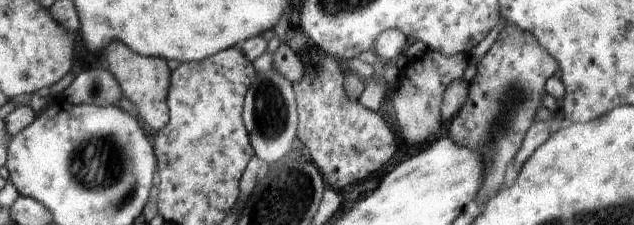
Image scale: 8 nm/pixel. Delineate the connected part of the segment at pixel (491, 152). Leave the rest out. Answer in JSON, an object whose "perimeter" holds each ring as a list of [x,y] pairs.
{"perimeter":[[[507,24],[476,68],[476,74],[469,82],[467,100],[458,116],[452,118],[449,128],[449,136],[458,145],[477,149],[486,160],[484,186],[472,207],[485,202],[505,186],[508,164],[519,152],[535,112],[540,110],[545,82],[551,80],[559,64],[529,31]]]}

